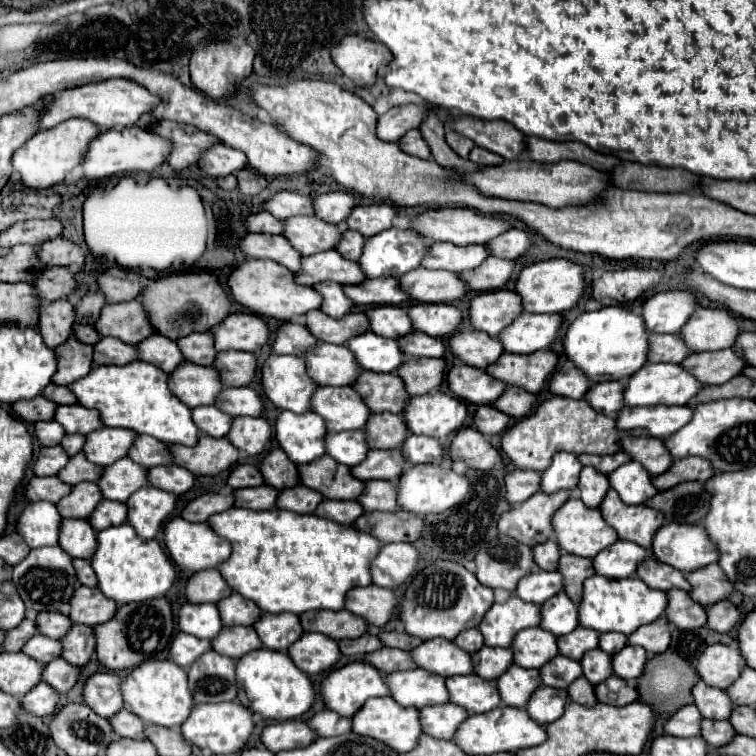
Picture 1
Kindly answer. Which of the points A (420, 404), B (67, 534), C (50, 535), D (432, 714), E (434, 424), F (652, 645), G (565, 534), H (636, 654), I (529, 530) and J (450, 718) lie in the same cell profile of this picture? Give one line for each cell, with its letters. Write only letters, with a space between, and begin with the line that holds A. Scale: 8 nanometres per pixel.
A E
B
C
D J
F
G
H
I

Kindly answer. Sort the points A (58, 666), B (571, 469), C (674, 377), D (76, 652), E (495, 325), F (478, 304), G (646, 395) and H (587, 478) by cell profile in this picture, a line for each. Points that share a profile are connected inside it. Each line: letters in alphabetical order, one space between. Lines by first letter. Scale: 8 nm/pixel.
A
B
C G
D
E F
H

